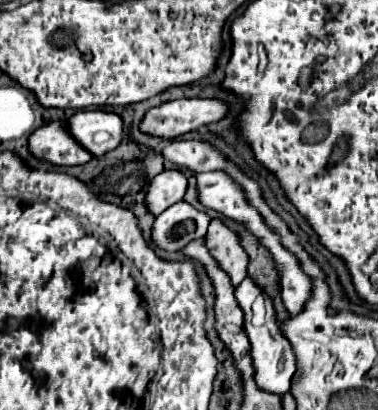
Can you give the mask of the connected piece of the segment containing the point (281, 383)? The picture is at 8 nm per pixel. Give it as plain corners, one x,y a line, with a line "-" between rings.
267,298
265,300
265,308
267,308
267,316
265,316
265,324
255,328
251,324
247,324
247,338
251,344
251,360
253,360
253,372
255,372
255,384
259,390
269,392
269,394
285,394
289,392
289,382
295,370
295,362
293,362
293,352
289,350
289,342
285,342
285,338
281,338
281,332
277,330
277,320
275,320
275,312
273,312
273,304

